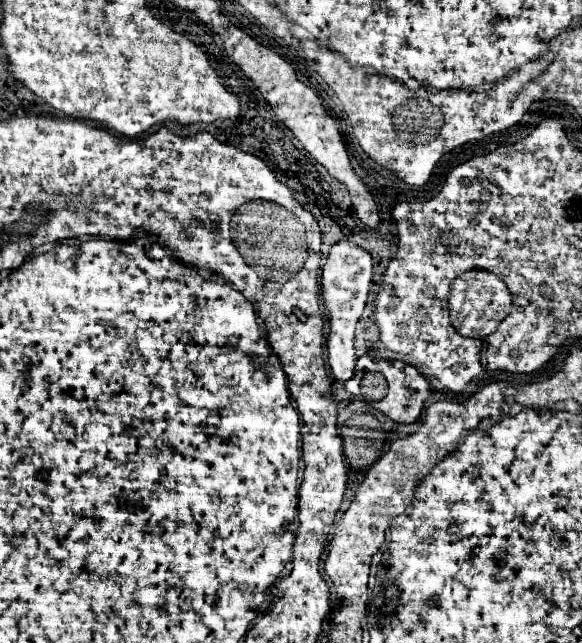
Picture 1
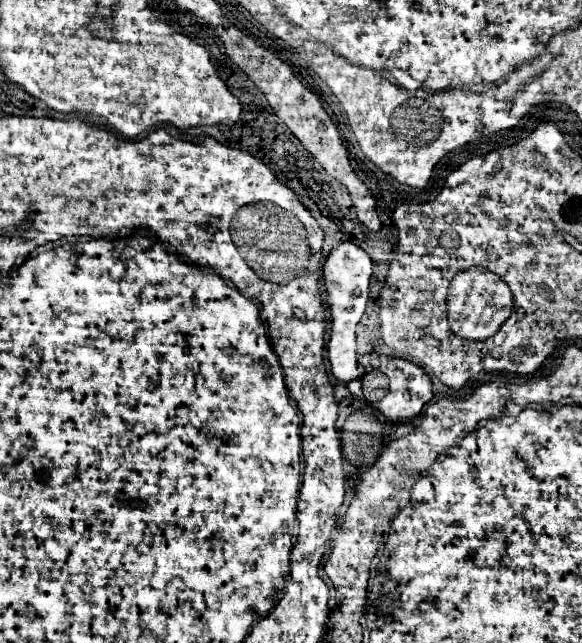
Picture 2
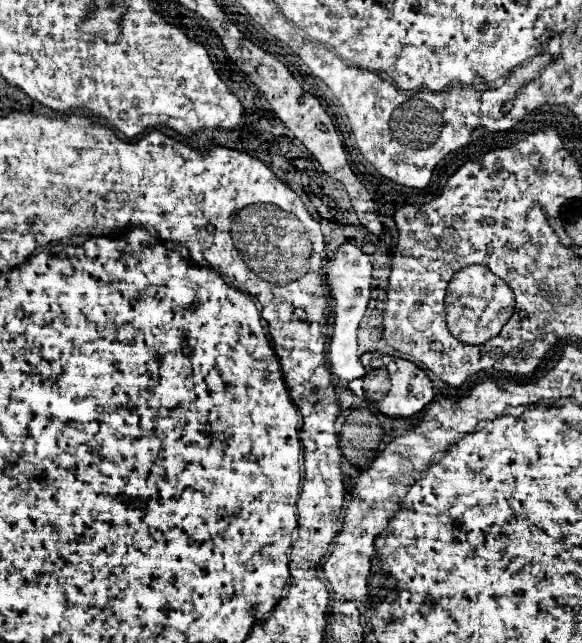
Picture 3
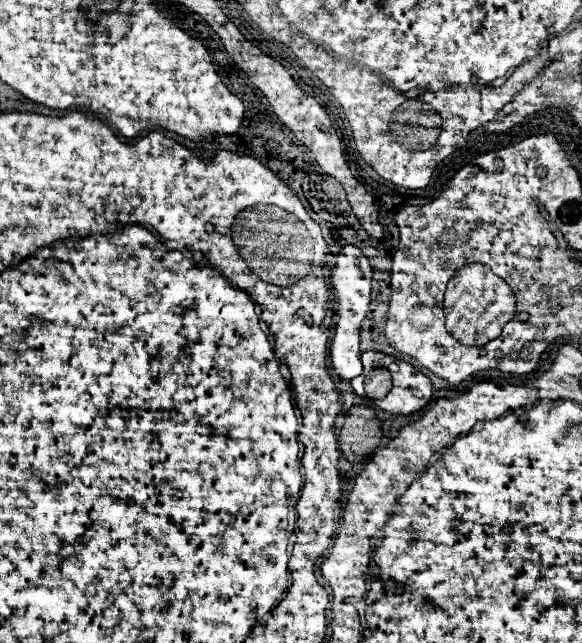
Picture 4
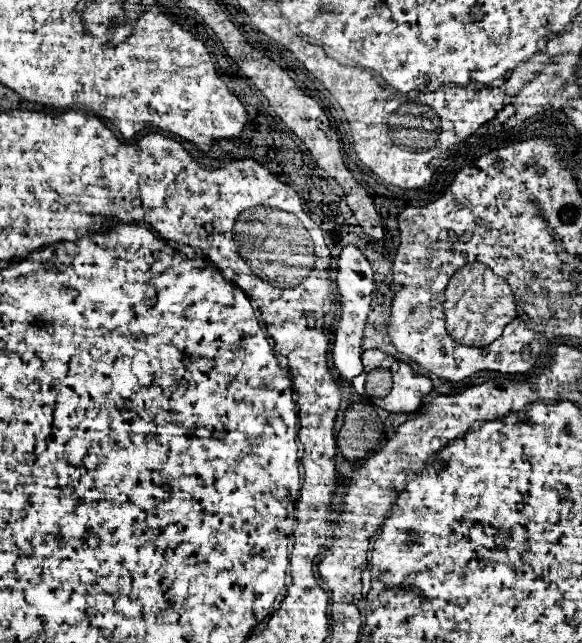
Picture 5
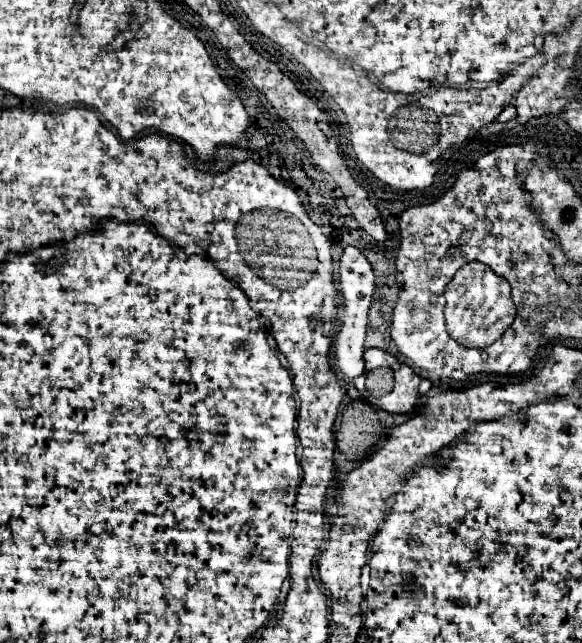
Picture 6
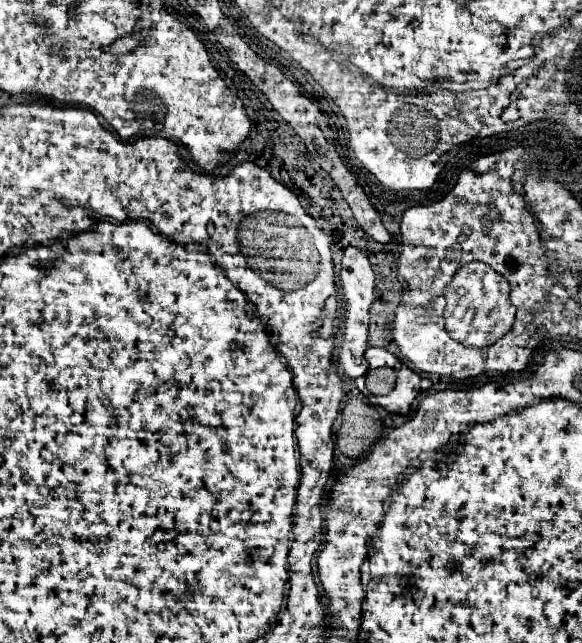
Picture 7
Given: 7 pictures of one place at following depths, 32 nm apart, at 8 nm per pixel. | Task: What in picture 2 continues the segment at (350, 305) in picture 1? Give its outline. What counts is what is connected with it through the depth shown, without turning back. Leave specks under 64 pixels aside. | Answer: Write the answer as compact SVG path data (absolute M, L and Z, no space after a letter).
M340 242L330 256L326 258L324 264L324 286L326 286L326 296L332 312L332 332L330 332L330 342L328 342L328 362L332 374L340 382L350 382L362 374L358 368L358 354L356 354L356 324L360 322L366 302L368 302L368 288L372 280L372 260L370 256L356 244L352 242Z

